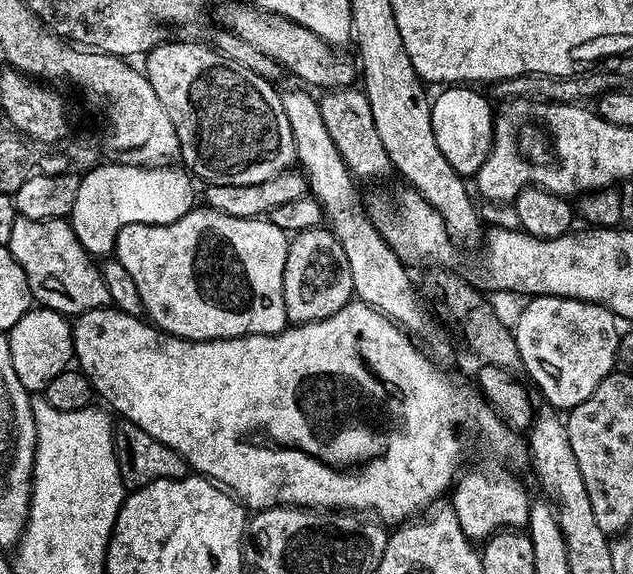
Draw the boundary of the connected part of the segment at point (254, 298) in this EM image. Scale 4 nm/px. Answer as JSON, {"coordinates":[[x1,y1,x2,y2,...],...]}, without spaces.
{"coordinates":[[204,205,194,206,192,211,187,211,183,215,178,215,175,221,164,223,163,225,147,225,146,223,136,223,135,225,127,225,123,229,119,229,119,237,117,238,117,245,115,248,115,258,124,265,127,273,131,273,132,279,135,280,135,285,139,289,139,297,145,306,144,314,148,316,154,327,161,328,162,331,169,335,178,335,180,339,238,339,244,335,277,335,279,332,285,330,287,320,285,318,285,302,283,301,283,269,287,265,287,253,289,252,290,236,283,229,279,229,279,225,275,225,272,218,258,217,255,219,244,219,243,217,227,217,227,213,219,213,213,211,211,208]]}

